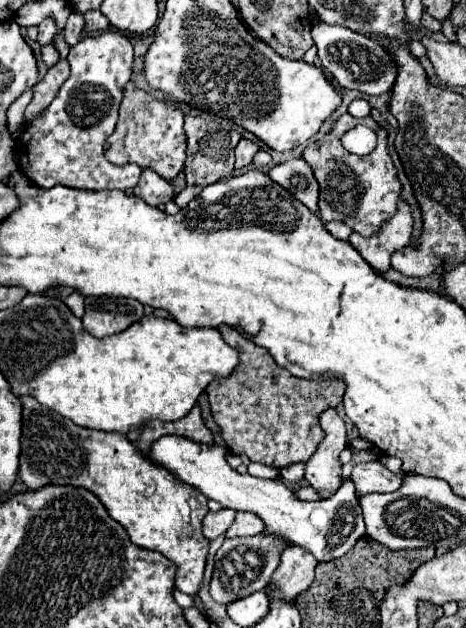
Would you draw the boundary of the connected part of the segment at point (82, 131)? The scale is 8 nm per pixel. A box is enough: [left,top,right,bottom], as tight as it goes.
[17,31,141,189]

